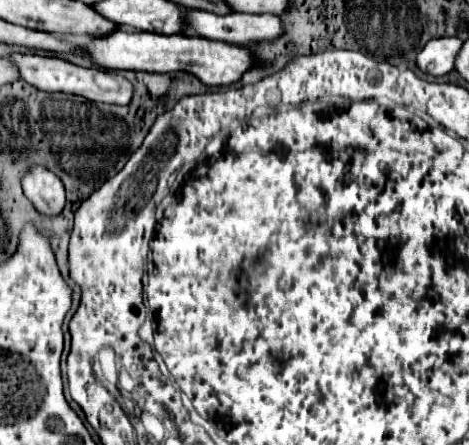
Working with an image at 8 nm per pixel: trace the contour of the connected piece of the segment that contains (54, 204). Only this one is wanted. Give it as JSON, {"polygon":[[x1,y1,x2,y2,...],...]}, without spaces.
{"polygon":[[41,165,29,169,23,177,23,191,25,197,33,203,33,207,49,217,55,217,65,207,65,189,57,175,47,171]]}

